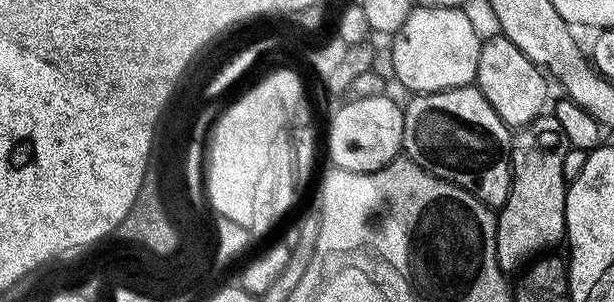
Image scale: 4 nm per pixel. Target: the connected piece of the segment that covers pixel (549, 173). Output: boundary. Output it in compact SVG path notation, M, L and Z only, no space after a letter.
M549 115L536 116L511 140L509 193L507 202L495 216L497 222L495 254L502 272L506 274L516 273L538 254L552 249L549 248L552 244L557 244L560 240L562 243L566 239L565 155L569 152L569 136L565 133L560 118Z

